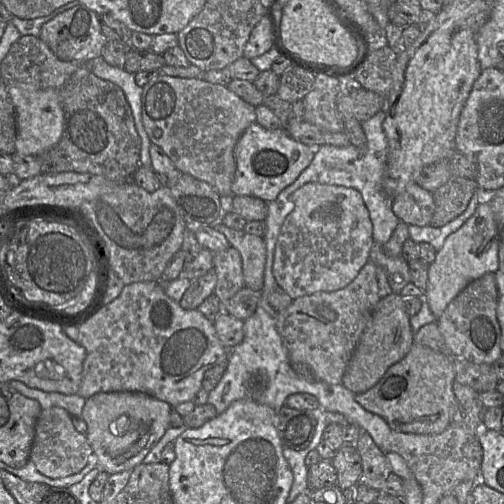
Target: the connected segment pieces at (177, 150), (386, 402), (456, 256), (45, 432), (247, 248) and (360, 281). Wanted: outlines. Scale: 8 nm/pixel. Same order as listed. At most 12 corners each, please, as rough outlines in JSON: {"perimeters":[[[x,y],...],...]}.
{"perimeters":[[[219,84],[142,87],[151,143],[179,172],[231,190],[254,106]],[[414,342],[355,394],[391,430],[440,434],[456,412],[452,356]],[[487,200],[450,234],[423,293],[439,318],[473,280],[499,267]],[[57,406],[36,421],[30,461],[44,476],[79,473],[93,453]],[[210,224],[242,260],[245,286],[264,285],[266,244],[262,237]],[[368,260],[342,289],[277,312],[290,362],[341,384],[379,297]]]}

